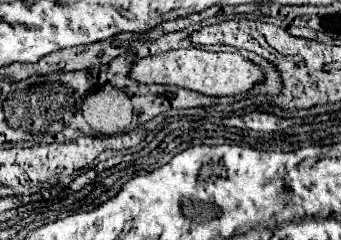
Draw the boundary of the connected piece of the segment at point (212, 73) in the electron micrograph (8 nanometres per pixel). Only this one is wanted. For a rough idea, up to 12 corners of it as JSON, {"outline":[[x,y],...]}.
{"outline":[[176,48],[138,60],[140,84],[236,96],[264,82],[240,54]]}

